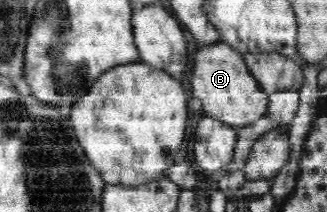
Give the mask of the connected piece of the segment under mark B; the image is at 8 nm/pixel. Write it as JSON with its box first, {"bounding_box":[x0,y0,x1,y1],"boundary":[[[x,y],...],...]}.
{"bounding_box":[191,44,270,128],"boundary":[[[217,44],[197,49],[191,75],[191,87],[195,97],[203,101],[203,111],[207,116],[230,124],[236,128],[246,126],[266,115],[270,98],[262,90],[261,84],[251,75],[246,60],[229,44]]]}

